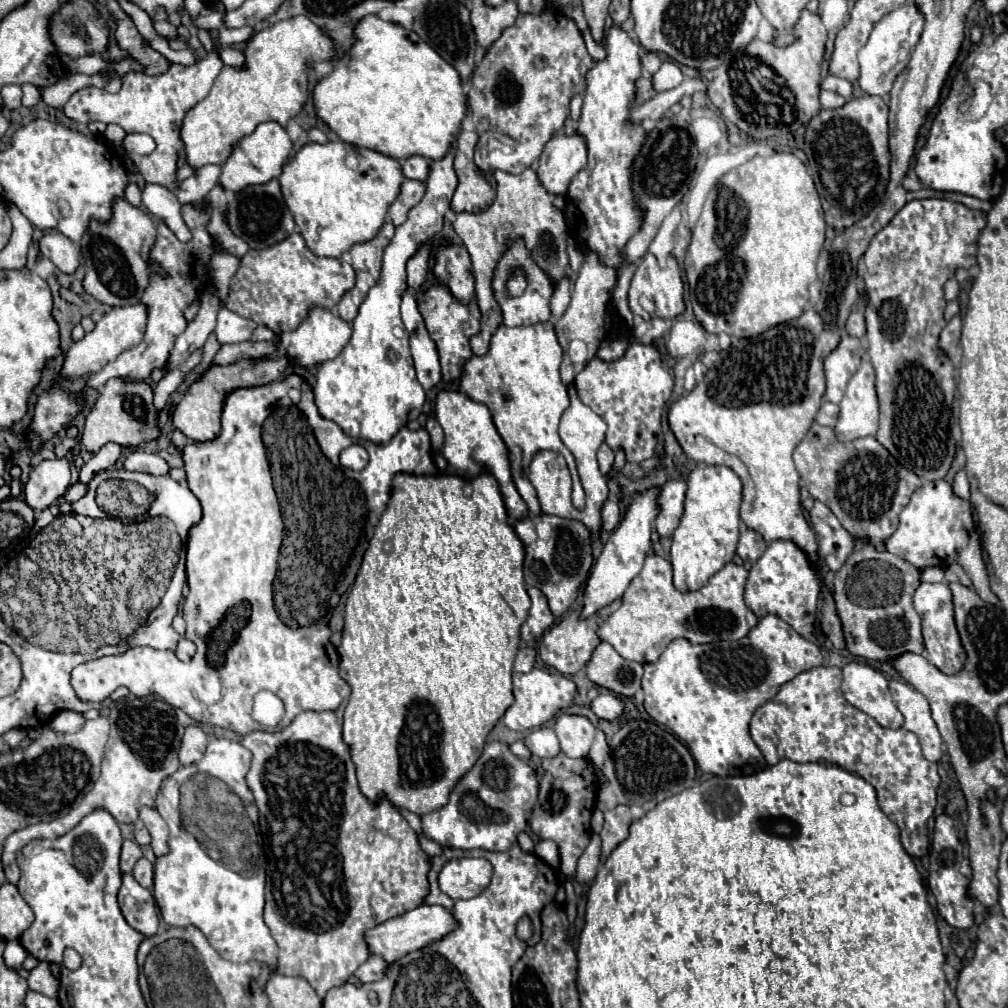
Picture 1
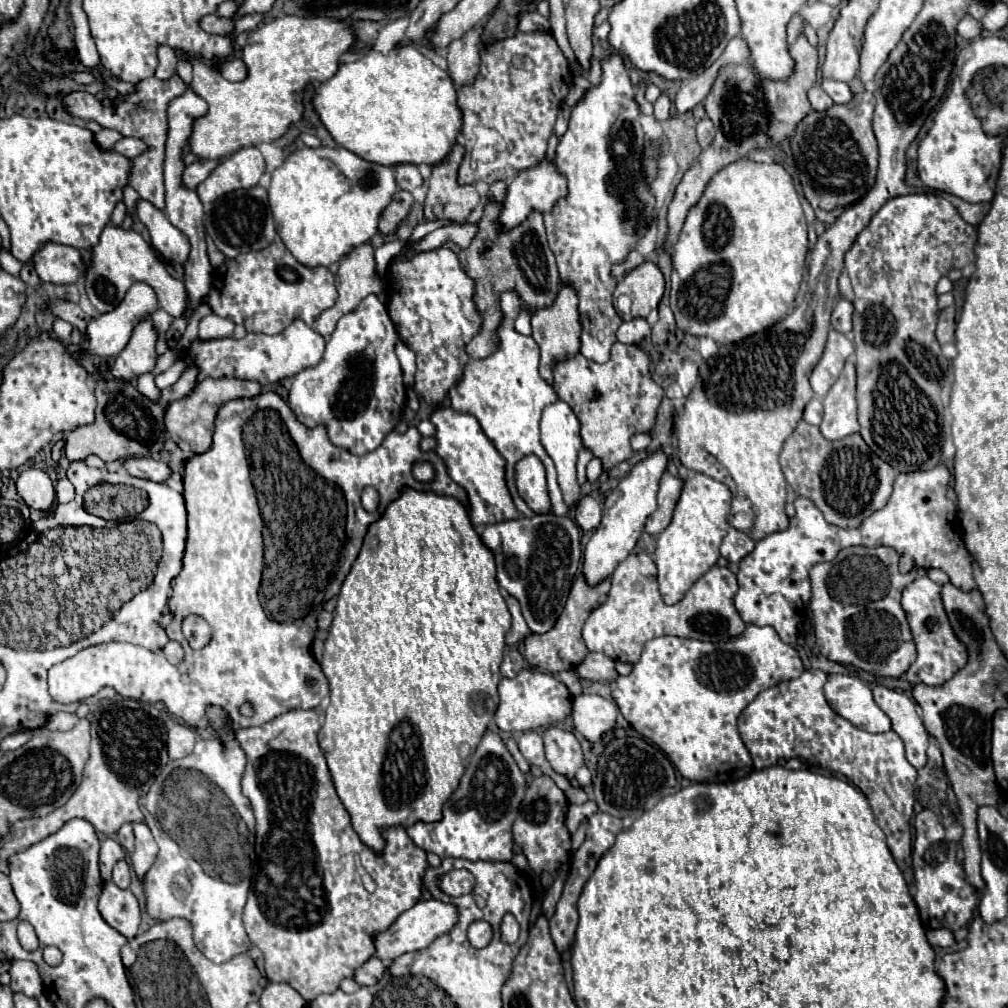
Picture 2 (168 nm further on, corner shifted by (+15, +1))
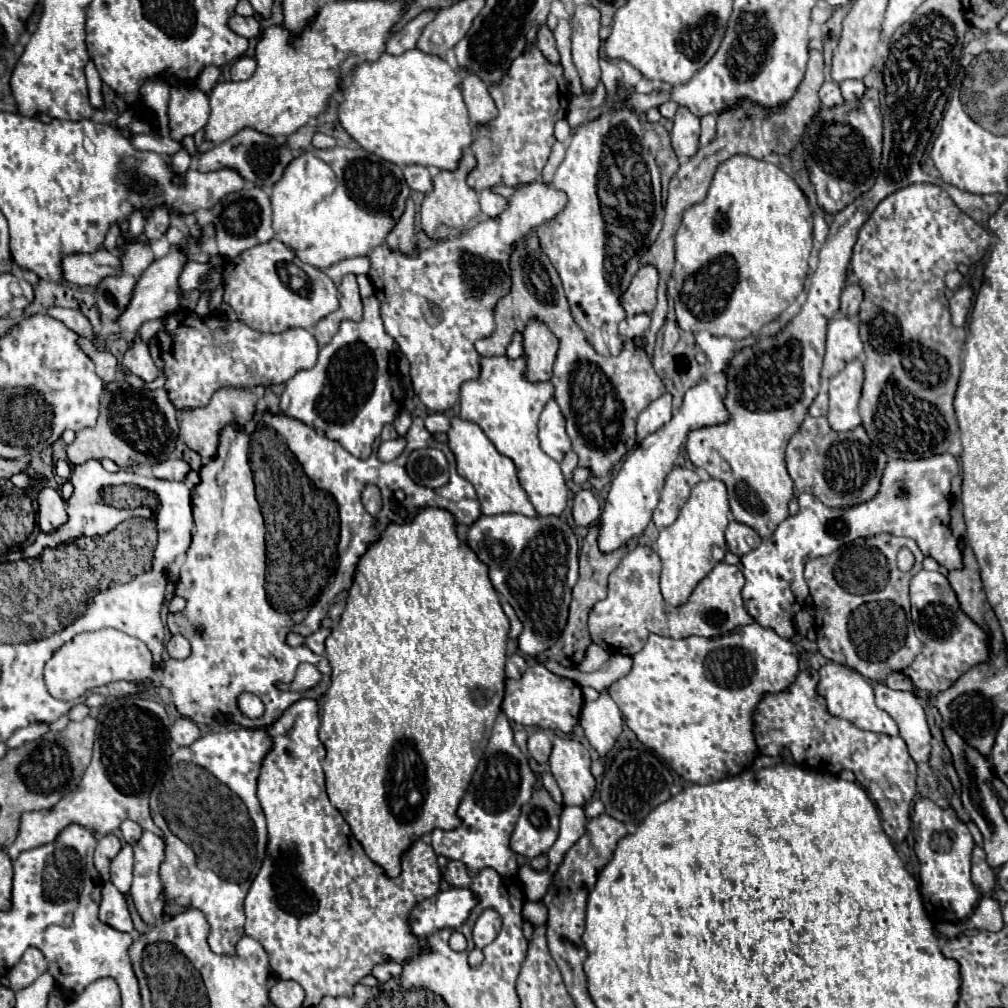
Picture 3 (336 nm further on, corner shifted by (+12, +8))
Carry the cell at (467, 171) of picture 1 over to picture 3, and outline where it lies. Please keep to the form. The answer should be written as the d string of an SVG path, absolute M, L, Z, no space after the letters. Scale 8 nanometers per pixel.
M464 148L464 154L458 162L456 170L440 170L432 178L432 190L424 196L420 216L422 216L422 228L430 238L442 240L448 236L454 236L462 232L470 222L478 220L482 216L480 206L478 206L478 192L466 184L468 172L476 166L476 158L470 148Z

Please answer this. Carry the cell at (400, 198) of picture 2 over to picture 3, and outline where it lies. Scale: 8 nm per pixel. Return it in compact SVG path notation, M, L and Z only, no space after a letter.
M408 198L408 200L406 200L406 208L404 208L400 220L396 222L396 226L392 228L392 232L388 234L388 240L386 240L386 242L388 242L390 248L400 248L402 252L416 252L414 214L416 214L414 200Z

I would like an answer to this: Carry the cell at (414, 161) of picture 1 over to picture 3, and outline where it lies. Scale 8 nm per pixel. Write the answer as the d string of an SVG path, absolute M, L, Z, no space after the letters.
M406 166L404 168L404 178L406 178L406 184L410 186L410 190L428 192L432 188L430 172L426 170L426 166Z

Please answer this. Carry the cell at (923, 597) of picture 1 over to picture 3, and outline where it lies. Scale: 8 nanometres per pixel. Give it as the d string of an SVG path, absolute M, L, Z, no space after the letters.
M920 570L910 580L910 602L914 630L924 648L914 662L902 670L902 674L906 674L918 690L928 690L930 694L942 692L950 688L968 668L988 660L988 636L960 610L956 594L946 576L940 572Z

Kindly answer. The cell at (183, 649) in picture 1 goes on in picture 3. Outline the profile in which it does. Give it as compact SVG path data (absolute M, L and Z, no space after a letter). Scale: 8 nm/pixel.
M174 634L170 638L170 642L166 644L166 650L168 650L170 658L182 660L182 658L188 658L190 656L190 642L182 634Z

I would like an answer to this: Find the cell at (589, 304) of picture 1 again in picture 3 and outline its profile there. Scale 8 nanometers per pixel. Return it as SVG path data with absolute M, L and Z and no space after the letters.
M530 320L524 328L524 352L528 356L528 380L550 380L558 352L556 334L540 320Z

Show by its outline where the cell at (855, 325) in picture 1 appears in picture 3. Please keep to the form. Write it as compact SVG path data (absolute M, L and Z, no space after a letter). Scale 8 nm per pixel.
M850 284L844 288L842 298L840 298L840 312L848 318L858 314L858 306L862 302L862 288L858 284Z

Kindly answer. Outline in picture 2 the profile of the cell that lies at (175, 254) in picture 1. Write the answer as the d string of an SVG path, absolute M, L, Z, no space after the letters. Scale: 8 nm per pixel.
M151 319L139 323L127 343L127 347L117 355L113 363L113 375L121 381L131 381L143 373L151 373L155 367L155 341L157 331L151 325Z

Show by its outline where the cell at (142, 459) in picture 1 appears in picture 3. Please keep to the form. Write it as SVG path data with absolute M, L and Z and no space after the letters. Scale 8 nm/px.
M178 458L164 460L164 462L158 462L152 466L152 474L156 478L162 478L162 480L184 480L188 470L190 470L190 466Z

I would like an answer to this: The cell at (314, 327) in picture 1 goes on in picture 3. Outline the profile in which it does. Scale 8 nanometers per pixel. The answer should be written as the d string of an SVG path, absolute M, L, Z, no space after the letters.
M180 308L174 314L166 318L164 328L158 332L160 340L160 354L164 360L164 372L168 376L166 390L172 396L172 402L176 404L176 410L182 408L194 408L208 404L212 392L222 386L270 386L270 384L282 384L288 382L298 370L308 370L318 360L318 342L314 334L306 328L288 328L280 334L264 334L258 330L248 328L244 322L226 320L220 314L210 314L206 318L198 318L196 314L190 314L190 310Z

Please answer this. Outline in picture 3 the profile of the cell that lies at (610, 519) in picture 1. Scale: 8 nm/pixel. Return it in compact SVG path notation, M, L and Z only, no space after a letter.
M578 490L572 502L574 522L578 526L592 526L600 518L600 504L592 490Z

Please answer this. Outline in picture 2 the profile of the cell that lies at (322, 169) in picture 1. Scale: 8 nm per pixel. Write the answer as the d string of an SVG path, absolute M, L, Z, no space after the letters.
M299 147L275 169L269 187L269 207L277 233L291 255L305 267L329 267L353 247L369 243L377 233L381 211L397 191L389 167L367 163L343 147L325 147L321 153L323 157L319 157L319 149Z

